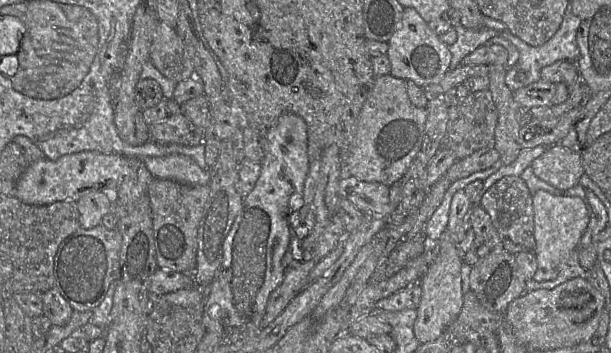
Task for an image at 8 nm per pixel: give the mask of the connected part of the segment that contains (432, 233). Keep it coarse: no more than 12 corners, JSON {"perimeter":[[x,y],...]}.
{"perimeter":[[499,160],[487,169],[450,184],[441,204],[425,226],[430,242],[437,242],[447,228],[451,201],[458,190],[485,179],[503,164]]}

